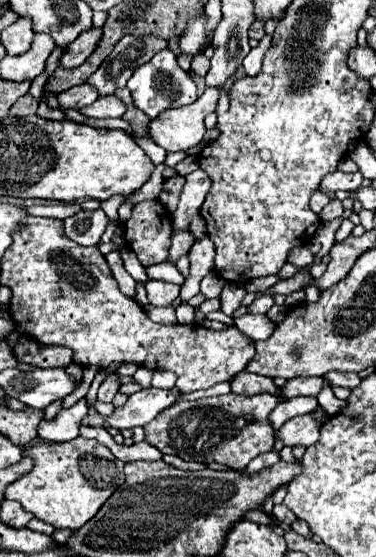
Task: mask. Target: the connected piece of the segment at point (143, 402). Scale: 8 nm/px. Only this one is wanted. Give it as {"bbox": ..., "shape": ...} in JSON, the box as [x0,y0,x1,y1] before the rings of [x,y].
{"bbox":[83,389,177,429],"shape":[[[141,389],[133,393],[123,407],[117,407],[113,415],[85,415],[83,425],[95,425],[95,427],[119,427],[119,429],[133,429],[137,425],[147,425],[161,413],[163,409],[171,407],[175,403],[177,395],[163,389]]]}

